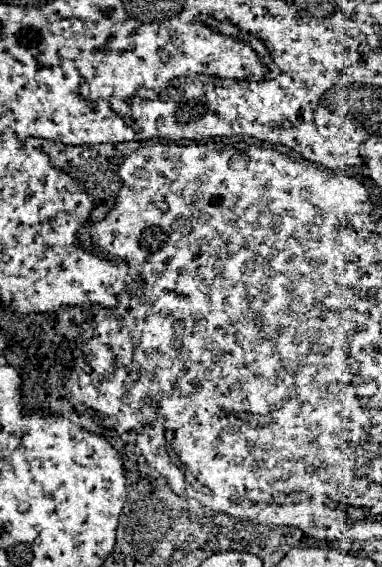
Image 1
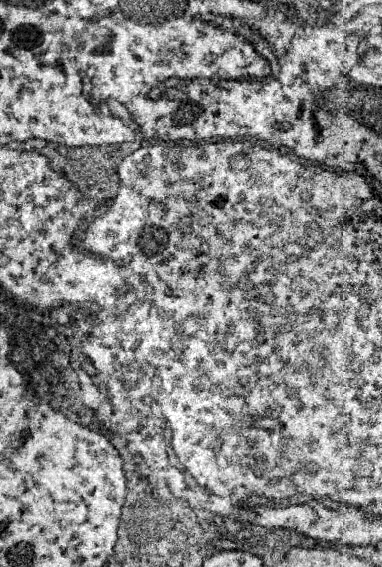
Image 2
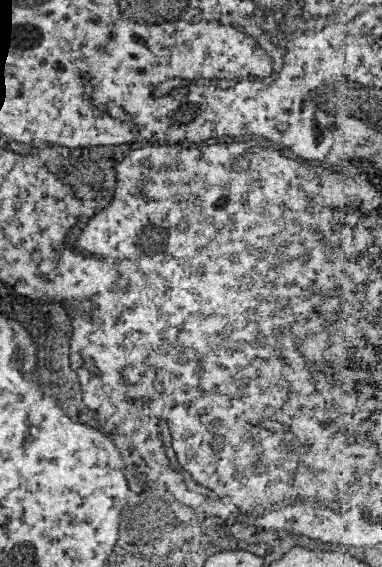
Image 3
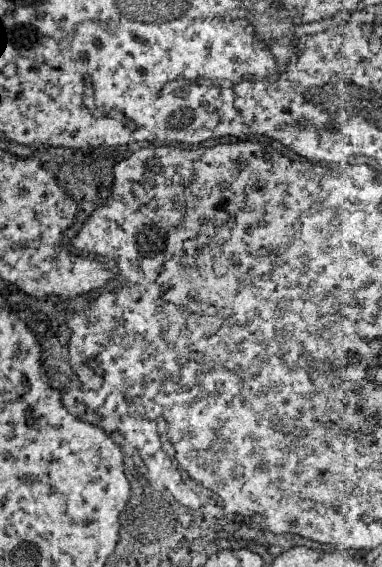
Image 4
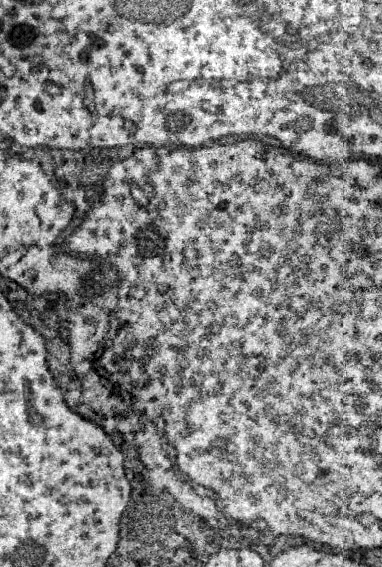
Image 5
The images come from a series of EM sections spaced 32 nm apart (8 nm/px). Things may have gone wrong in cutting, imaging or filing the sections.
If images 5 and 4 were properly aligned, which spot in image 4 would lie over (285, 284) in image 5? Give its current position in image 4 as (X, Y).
(285, 284)

